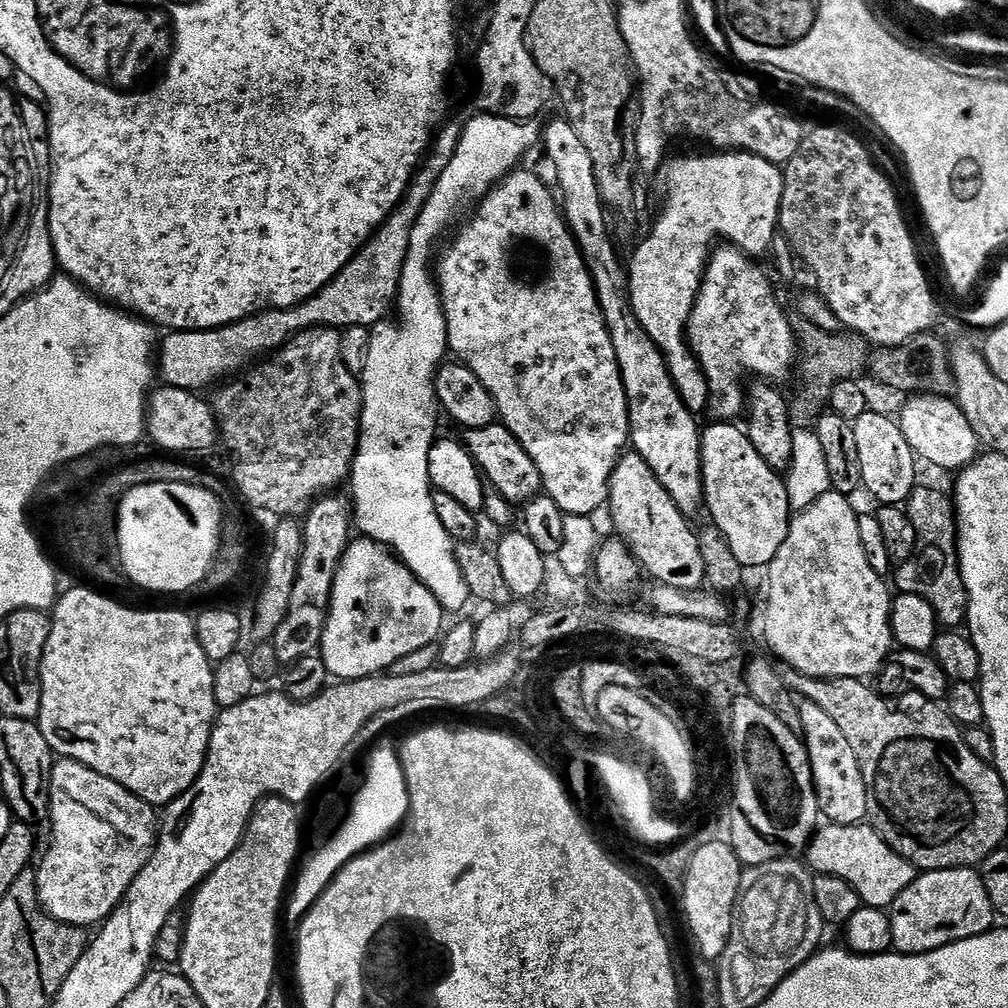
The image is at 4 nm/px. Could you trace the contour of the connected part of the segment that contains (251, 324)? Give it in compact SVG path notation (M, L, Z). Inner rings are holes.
M426 164L413 175L403 200L396 205L395 210L369 236L353 260L330 283L322 286L318 294L297 304L295 308L274 308L214 330L169 331L165 335L168 337L165 340L163 337L158 344L159 379L161 376L164 379L161 381L169 388L199 393L204 390L200 388L208 388L216 383L219 385L225 378L247 369L257 358L284 347L292 337L307 328L368 330L381 323L387 317L384 315L393 311L396 296L400 293L402 266L406 266L406 254L410 250L412 223L416 221L418 214L422 214L436 185L437 165Z

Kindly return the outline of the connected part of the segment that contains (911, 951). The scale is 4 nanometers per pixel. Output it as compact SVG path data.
M955 868L954 870L934 870L933 872L920 872L916 877L916 881L910 886L906 886L906 890L902 890L902 894L898 894L898 898L893 902L890 909L892 918L892 948L899 952L902 956L917 956L918 954L926 954L938 950L947 944L953 944L959 940L966 938L974 938L981 936L984 932L993 931L994 913L990 906L990 898L986 895L986 886L982 886L982 878L976 868Z

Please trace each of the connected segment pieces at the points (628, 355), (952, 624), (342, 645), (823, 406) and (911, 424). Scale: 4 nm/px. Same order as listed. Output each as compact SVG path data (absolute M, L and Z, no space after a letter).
M563 118L543 125L542 148L543 144L544 152L556 171L556 180L560 183L559 195L562 197L564 219L572 230L572 237L580 247L580 256L592 276L596 297L604 315L604 325L606 330L610 330L610 342L614 342L614 354L618 358L628 399L631 447L648 463L650 470L654 470L658 482L666 486L670 498L674 498L674 506L678 506L681 514L695 518L705 507L700 457L701 425L696 425L691 410L684 405L676 389L677 381L669 361L654 338L646 334L642 322L638 322L634 314L634 306L628 296L626 264L620 261L616 253L617 241L610 227L610 216L600 197L594 178L594 164L590 162L590 154L586 154L586 146L582 146L578 134L574 134L574 126L570 126L570 122Z
M917 487L908 495L906 511L910 522L914 522L918 542L909 560L895 569L895 591L926 598L926 602L934 606L936 618L945 629L959 629L968 619L968 595L956 545L956 505L953 497L941 491Z
M356 538L349 543L348 552L344 555L344 561L340 563L340 573L336 575L336 585L328 602L328 621L324 627L324 637L320 643L318 652L319 655L323 656L329 673L341 681L347 682L349 680L361 680L367 676L378 676L387 673L388 668L392 666L394 662L397 662L398 659L405 657L406 654L411 654L414 650L419 650L424 646L437 643L446 628L444 619L446 619L446 613L444 607L438 602L436 595L400 561L399 556L393 554L389 549L385 548L383 544L376 543L375 540Z
M805 323L804 336L802 332L802 359L798 364L798 376L800 372L800 393L795 397L791 397L788 405L788 413L790 414L790 422L793 429L796 430L812 430L815 429L816 423L825 412L829 411L832 403L832 391L834 386L838 386L838 382L846 382L863 377L864 367L868 364L869 345L861 340L855 334L849 334L847 331L827 332L821 328L816 328L810 323Z
M912 394L905 400L908 401L898 415L898 423L917 457L929 459L935 465L951 470L963 470L976 459L982 448L980 439L974 434L974 426L966 422L966 414L962 414L955 399Z

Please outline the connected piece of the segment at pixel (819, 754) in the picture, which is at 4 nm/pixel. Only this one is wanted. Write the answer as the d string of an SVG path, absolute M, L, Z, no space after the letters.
M806 700L799 705L799 709L804 732L802 739L808 752L821 817L829 824L865 823L869 819L866 778L862 778L862 766L858 766L858 758L850 742L842 735L842 729L835 724L834 718L822 710L822 706L814 706L814 702Z

